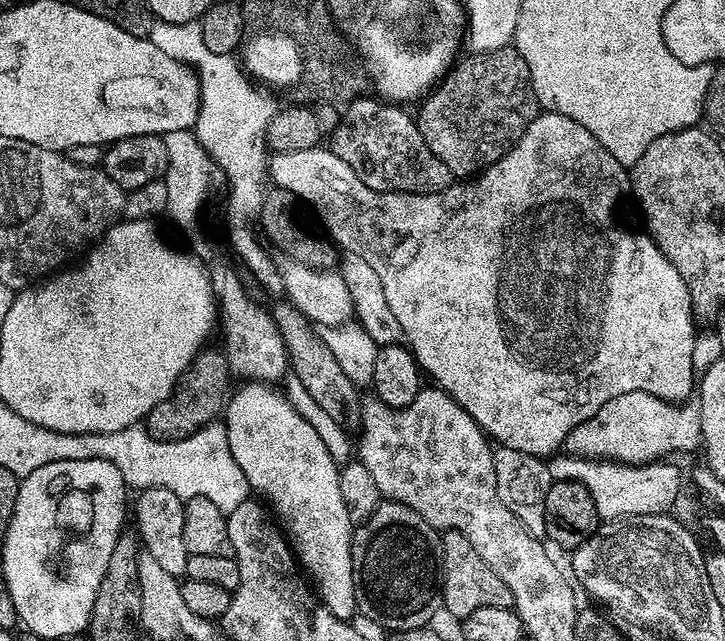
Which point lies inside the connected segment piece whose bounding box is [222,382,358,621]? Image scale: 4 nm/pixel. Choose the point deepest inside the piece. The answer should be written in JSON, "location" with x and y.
{"location":[281,454]}

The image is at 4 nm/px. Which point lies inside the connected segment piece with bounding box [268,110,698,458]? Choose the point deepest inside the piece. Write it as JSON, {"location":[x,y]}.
{"location":[519,291]}

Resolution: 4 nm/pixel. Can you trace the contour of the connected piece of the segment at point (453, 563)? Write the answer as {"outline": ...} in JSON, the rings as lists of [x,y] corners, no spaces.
{"outline":[[[449,531],[441,536],[444,537],[440,540],[440,552],[438,548],[438,564],[442,569],[442,608],[445,613],[448,611],[450,615],[457,616],[457,621],[463,622],[481,606],[513,607],[506,582],[502,582],[502,578],[498,578],[498,574],[494,574],[486,562],[482,562],[478,550],[470,546],[470,538]]]}

